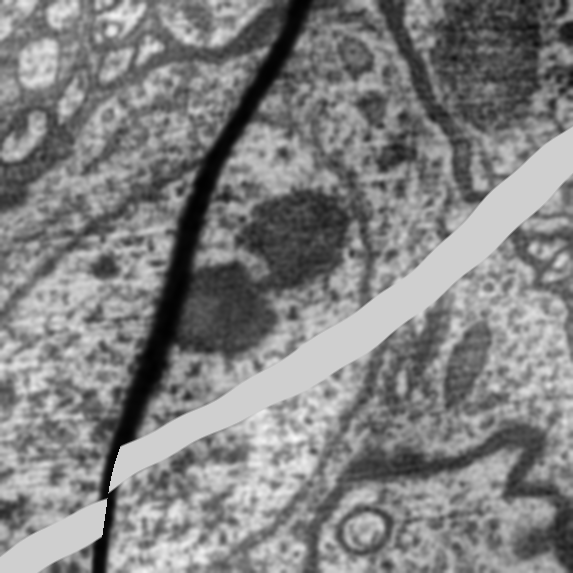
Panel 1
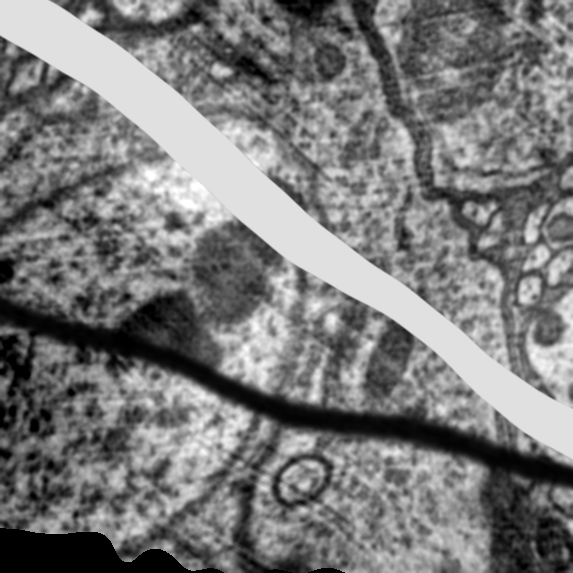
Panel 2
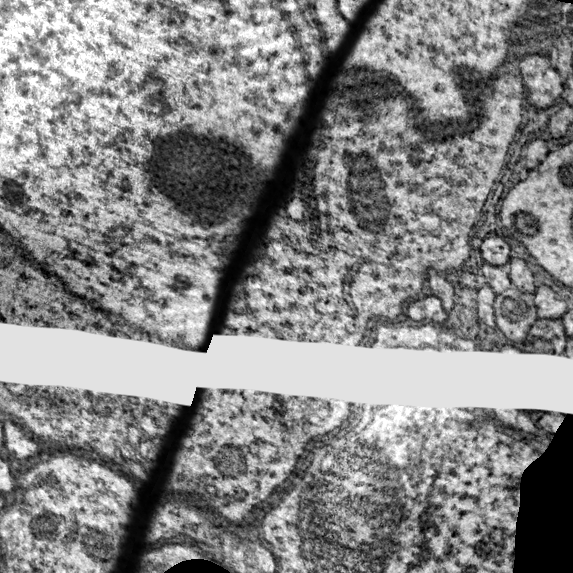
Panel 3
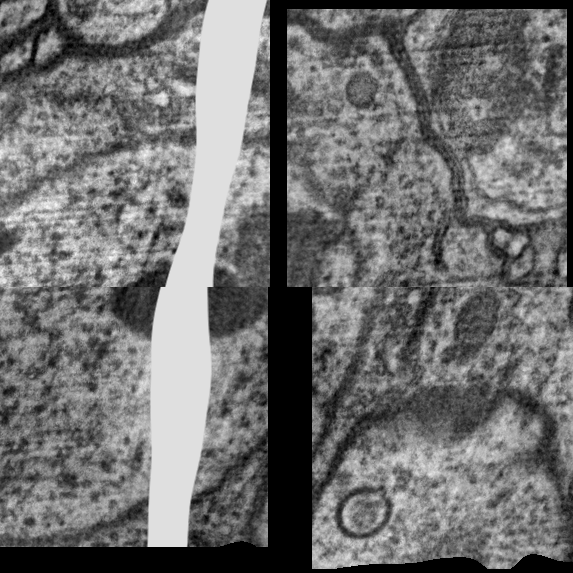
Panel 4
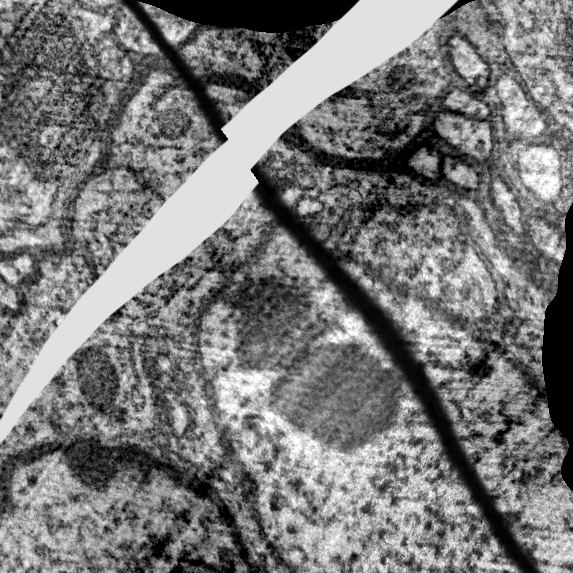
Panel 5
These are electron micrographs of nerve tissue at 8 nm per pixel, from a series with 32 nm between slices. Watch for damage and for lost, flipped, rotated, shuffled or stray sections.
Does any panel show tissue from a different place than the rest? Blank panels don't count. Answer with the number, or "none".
none

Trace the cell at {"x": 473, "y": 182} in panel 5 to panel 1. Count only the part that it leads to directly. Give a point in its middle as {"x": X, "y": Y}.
{"x": 116, "y": 63}

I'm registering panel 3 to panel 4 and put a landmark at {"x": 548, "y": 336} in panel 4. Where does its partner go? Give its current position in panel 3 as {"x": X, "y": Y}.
{"x": 452, "y": 208}

